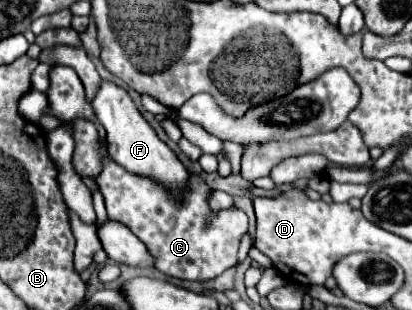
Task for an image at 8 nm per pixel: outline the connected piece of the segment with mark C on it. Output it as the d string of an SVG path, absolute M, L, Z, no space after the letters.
M107 157L97 183L105 197L109 219L129 227L155 255L155 267L165 275L207 281L239 263L237 253L241 237L248 232L248 217L235 206L219 213L211 211L207 205L209 187L197 175L191 175L191 191L181 201L173 201L161 185L123 171Z

